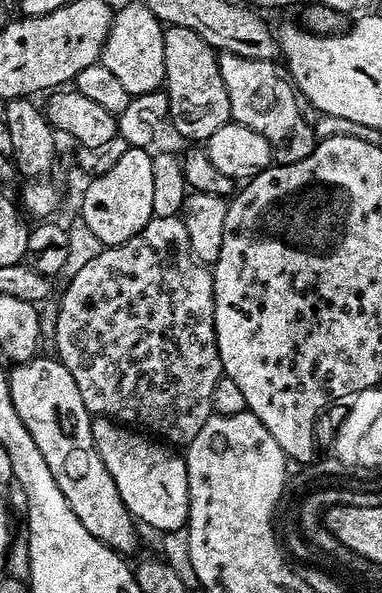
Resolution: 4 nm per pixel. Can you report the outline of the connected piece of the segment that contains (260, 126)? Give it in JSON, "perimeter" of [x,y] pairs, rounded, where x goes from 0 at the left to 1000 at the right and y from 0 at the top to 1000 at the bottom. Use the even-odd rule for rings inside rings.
{"perimeter":[[[573,88],[571,96],[579,138],[589,138],[589,159],[599,159],[605,202],[631,212],[652,212],[652,219],[673,219],[683,233],[709,241],[717,268],[728,275],[788,273],[788,266],[825,251],[827,197],[759,128],[720,101],[631,98],[631,91],[597,88]]]}

